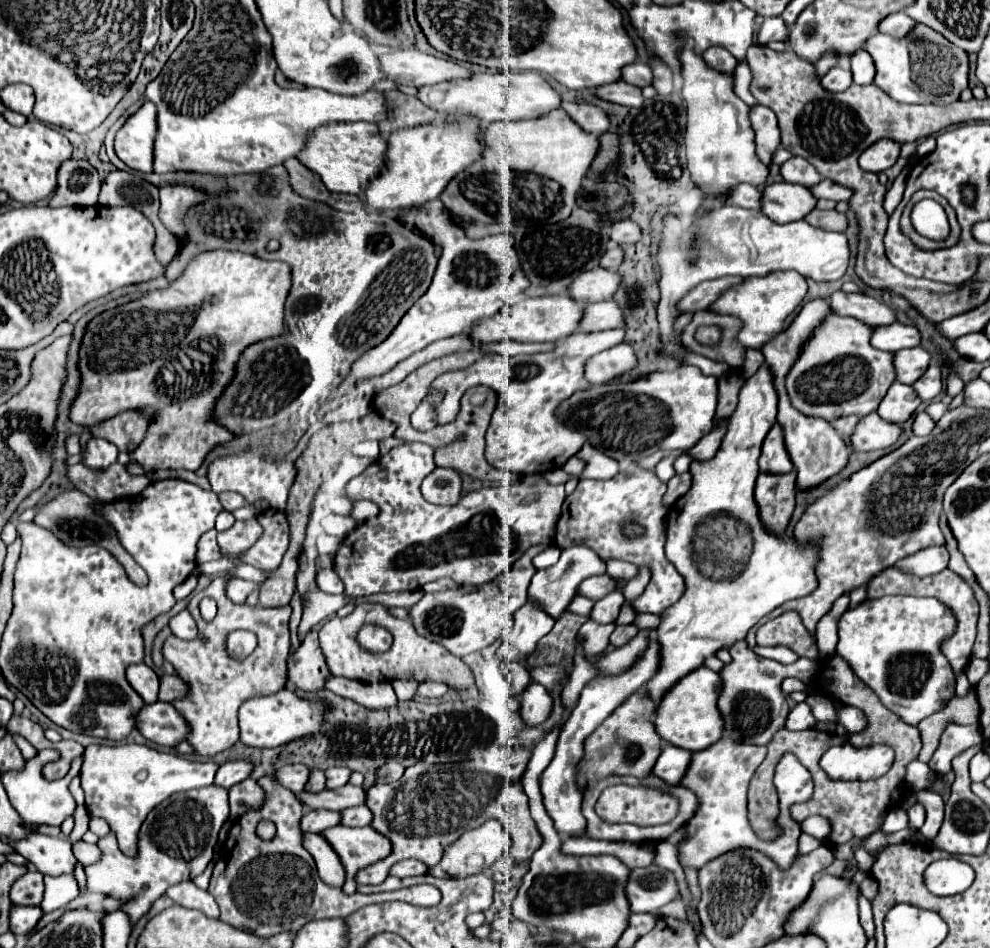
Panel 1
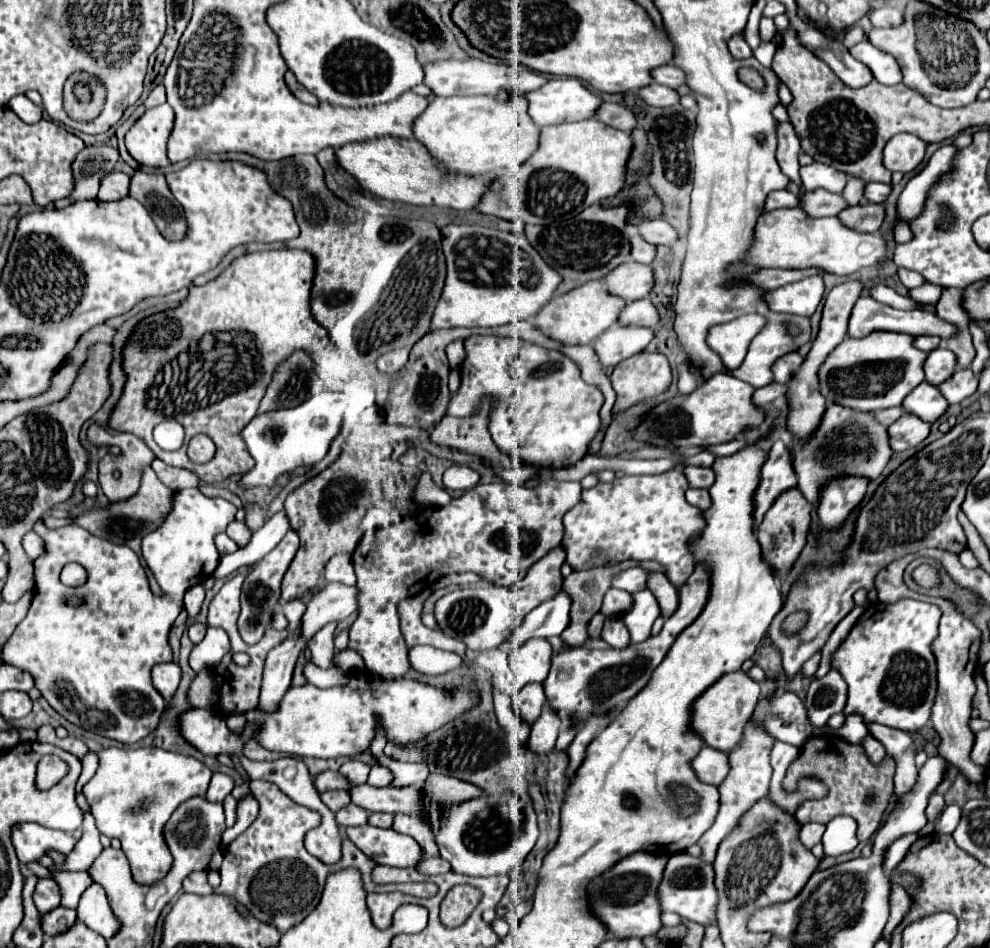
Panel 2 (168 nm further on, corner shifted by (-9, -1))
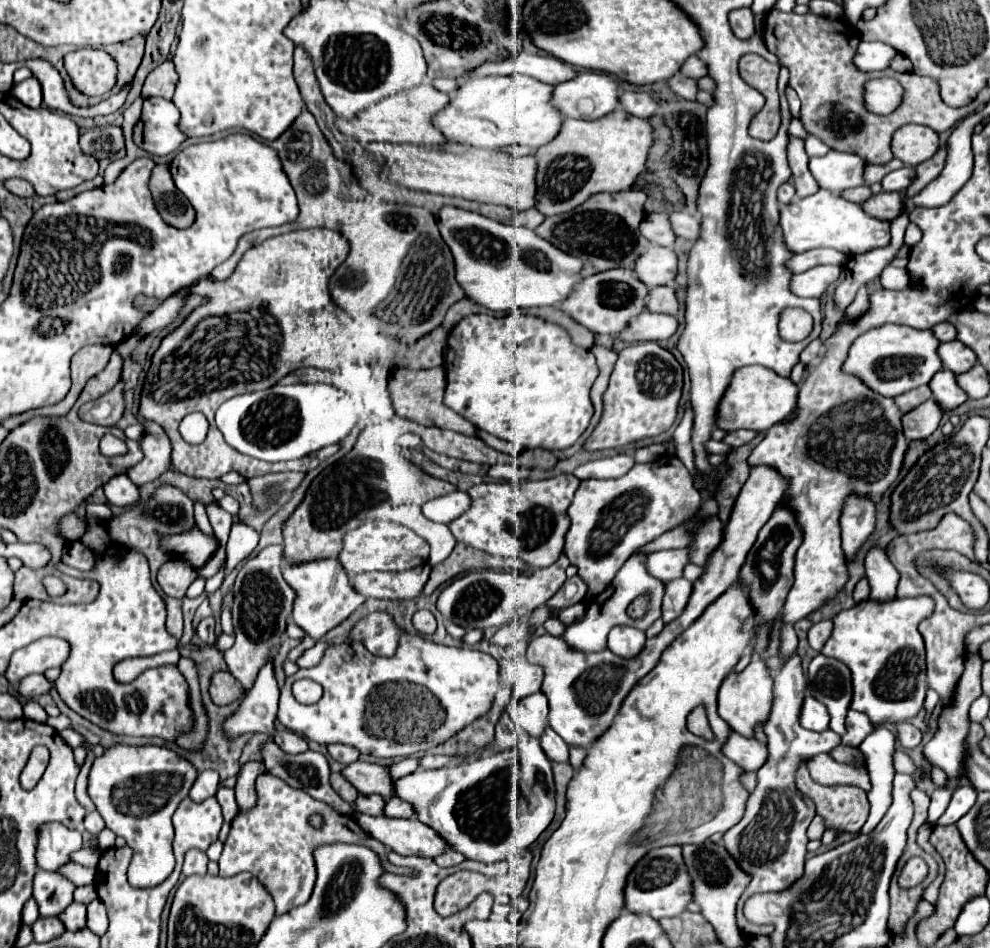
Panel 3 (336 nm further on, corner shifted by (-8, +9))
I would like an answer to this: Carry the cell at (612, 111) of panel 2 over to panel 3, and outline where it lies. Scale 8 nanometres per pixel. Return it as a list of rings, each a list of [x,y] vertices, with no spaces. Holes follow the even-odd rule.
[[[624,92],[620,96],[620,108],[638,118],[650,118],[658,110],[658,102],[648,92]]]

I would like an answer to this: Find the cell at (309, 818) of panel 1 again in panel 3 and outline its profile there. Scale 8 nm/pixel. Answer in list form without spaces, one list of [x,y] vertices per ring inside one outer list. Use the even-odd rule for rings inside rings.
[[[360,794],[358,800],[354,802],[354,808],[356,808],[356,812],[362,812],[362,814],[380,816],[384,812],[384,804],[386,804],[386,800],[378,794],[370,794],[370,796]]]

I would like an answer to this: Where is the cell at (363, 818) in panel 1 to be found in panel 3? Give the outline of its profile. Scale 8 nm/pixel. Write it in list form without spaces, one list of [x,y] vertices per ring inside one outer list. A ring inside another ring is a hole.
[[[390,798],[390,800],[386,800],[384,814],[390,816],[390,818],[412,818],[414,816],[414,808],[406,800]]]

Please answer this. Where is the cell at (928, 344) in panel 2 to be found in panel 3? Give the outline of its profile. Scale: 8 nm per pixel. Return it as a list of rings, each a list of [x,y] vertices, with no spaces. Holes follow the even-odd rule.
[[[936,324],[934,328],[932,328],[934,332],[936,332],[936,338],[940,340],[940,342],[950,342],[950,340],[956,340],[956,326],[954,324]]]

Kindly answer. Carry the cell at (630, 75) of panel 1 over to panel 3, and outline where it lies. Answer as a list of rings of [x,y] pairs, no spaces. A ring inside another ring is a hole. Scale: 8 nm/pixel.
[[[690,56],[684,62],[684,66],[682,66],[680,72],[686,74],[686,76],[690,76],[690,78],[704,78],[704,76],[708,76],[708,66],[698,56]]]

